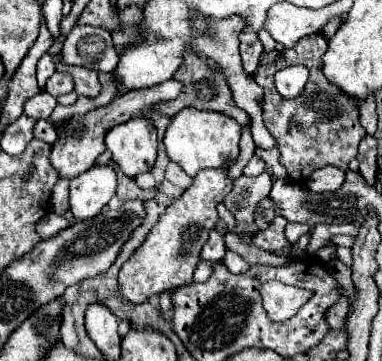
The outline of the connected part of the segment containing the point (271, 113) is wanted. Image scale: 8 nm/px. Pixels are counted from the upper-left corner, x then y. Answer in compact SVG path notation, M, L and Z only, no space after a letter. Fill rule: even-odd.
M307 35L299 39L291 49L279 53L275 63L259 65L253 73L257 85L265 91L263 101L263 121L269 133L277 141L277 149L281 151L281 163L285 165L289 179L295 183L305 183L307 177L325 165L335 165L347 171L347 165L357 155L357 145L365 137L365 129L357 117L357 99L351 95L343 95L337 85L325 79L323 75L323 55L327 51L327 39L317 35ZM289 65L305 65L309 69L309 79L303 93L295 99L285 99L277 93L273 85L275 71Z

